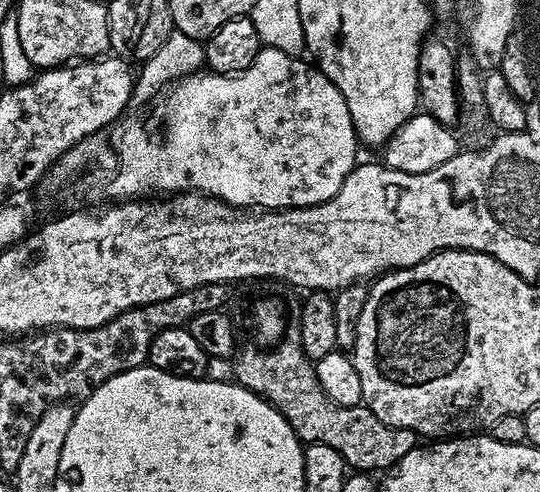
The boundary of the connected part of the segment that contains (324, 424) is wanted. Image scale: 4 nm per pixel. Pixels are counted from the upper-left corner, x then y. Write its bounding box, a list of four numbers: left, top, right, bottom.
[234,297,420,471]

